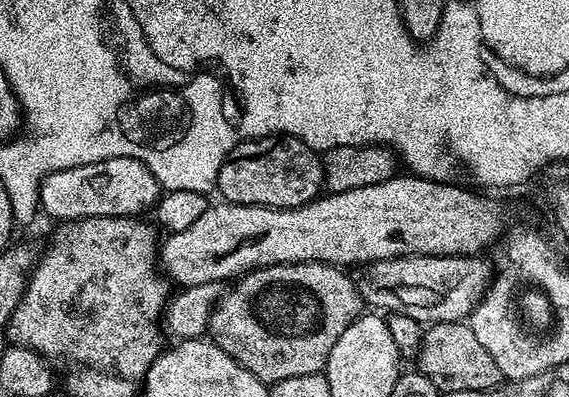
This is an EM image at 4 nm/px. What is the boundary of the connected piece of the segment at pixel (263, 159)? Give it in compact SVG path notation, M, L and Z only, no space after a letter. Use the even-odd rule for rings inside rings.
M276 134L268 138L252 138L232 148L218 173L216 190L227 202L291 210L319 197L325 181L319 151L290 134Z

